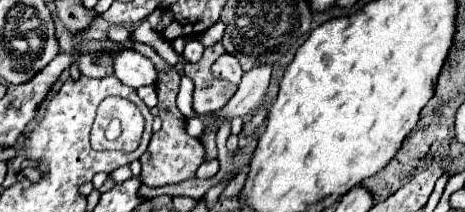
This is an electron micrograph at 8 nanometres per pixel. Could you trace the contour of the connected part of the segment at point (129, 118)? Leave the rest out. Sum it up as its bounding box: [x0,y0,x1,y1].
[91,97,143,151]

